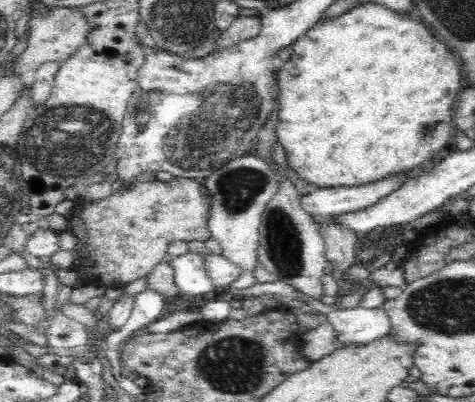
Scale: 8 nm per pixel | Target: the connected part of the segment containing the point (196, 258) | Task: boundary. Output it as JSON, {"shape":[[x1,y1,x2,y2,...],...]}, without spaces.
{"shape":[[190,251,172,258,170,266,174,269,174,286,178,287,179,294,198,296,213,289,202,260,203,256]]}

